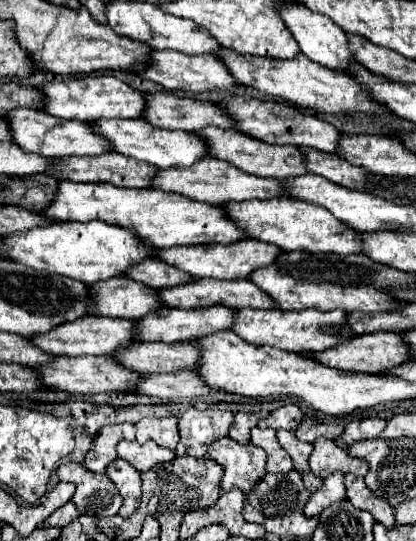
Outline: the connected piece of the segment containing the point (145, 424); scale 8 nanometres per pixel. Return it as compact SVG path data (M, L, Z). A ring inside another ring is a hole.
M146 417L136 423L136 441L146 443L148 439L156 441L162 447L176 449L178 445L178 419L176 417Z

